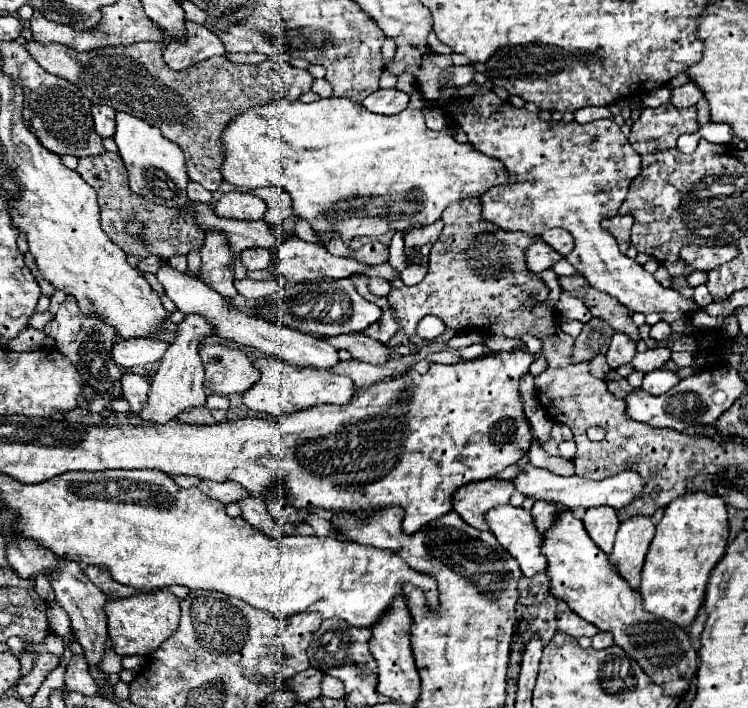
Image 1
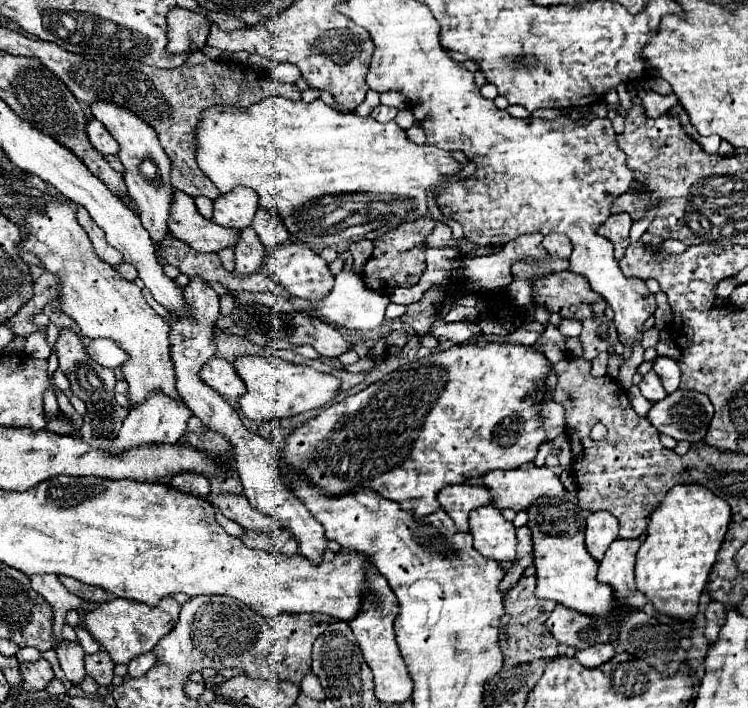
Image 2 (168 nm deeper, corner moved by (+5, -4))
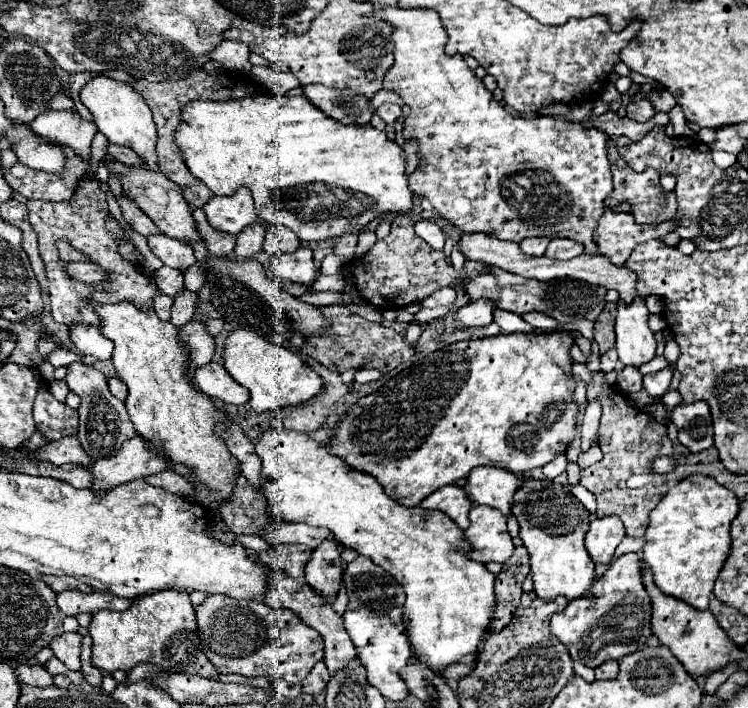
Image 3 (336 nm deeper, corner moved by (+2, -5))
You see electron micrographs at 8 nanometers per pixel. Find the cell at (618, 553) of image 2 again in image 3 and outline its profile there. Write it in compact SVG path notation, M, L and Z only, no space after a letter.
M637 553L615 559L609 571L599 577L597 587L591 587L581 599L573 599L565 611L551 617L553 635L567 645L573 661L595 669L609 659L623 659L639 651L649 641L651 633L651 601L641 581L641 559Z

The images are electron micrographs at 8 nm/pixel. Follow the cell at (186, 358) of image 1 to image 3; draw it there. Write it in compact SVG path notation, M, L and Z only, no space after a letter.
M135 435L133 439L123 443L121 451L115 457L99 459L93 463L91 491L97 497L101 497L123 483L155 475L165 467L167 467L165 457L163 455L157 457L155 453L147 451L147 443L143 443L139 435Z

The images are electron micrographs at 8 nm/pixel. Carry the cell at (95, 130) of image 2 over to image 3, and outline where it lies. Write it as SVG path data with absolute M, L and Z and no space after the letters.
M109 145L109 147L107 147L107 153L109 153L111 157L115 157L117 161L125 163L125 165L135 165L135 167L141 167L141 165L143 165L141 157L139 157L139 155L137 155L133 149L129 149L129 147L121 147L121 145Z

